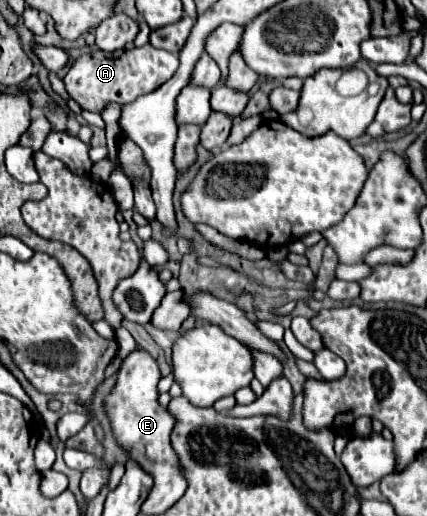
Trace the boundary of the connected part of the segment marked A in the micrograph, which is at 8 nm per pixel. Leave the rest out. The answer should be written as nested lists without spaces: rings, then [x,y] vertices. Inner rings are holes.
[[[152,45],[120,49],[116,53],[92,51],[78,59],[74,59],[64,83],[74,101],[82,105],[86,111],[100,113],[106,103],[132,103],[136,97],[148,95],[160,85],[164,85],[178,69],[178,55],[162,49],[154,49]]]

